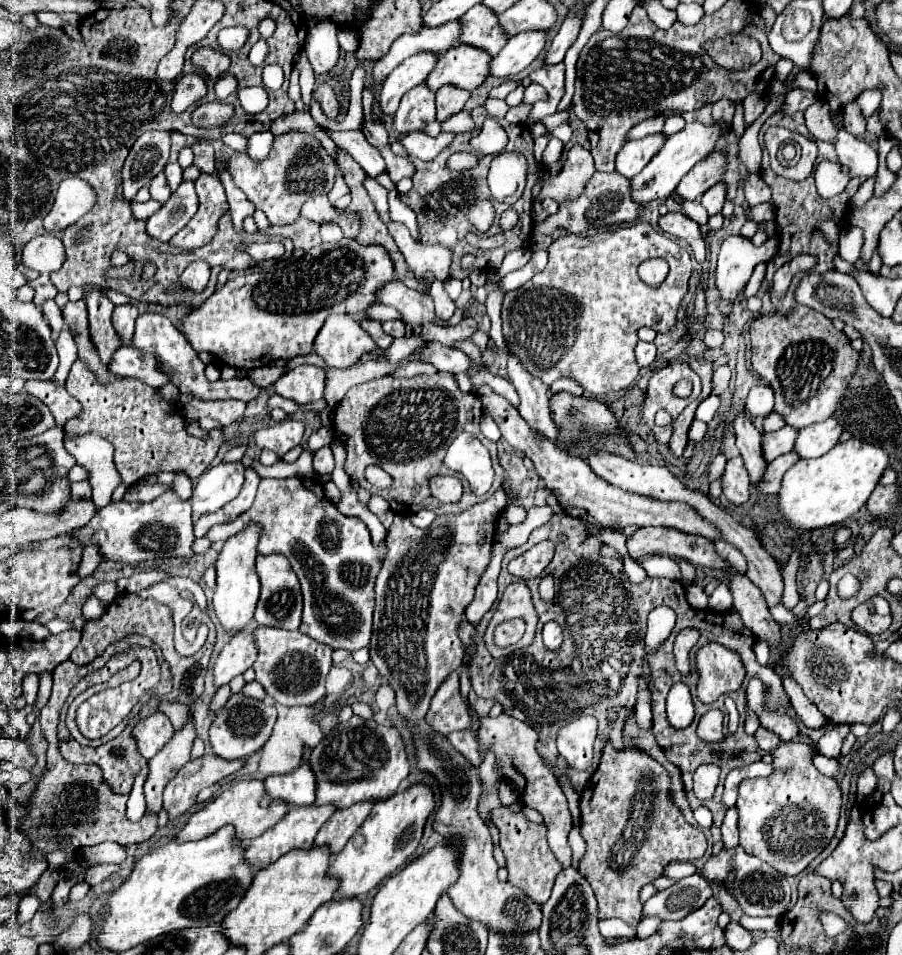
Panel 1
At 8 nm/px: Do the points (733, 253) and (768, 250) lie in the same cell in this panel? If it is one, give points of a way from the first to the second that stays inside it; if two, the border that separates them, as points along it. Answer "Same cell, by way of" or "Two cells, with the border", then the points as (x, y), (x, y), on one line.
Same cell, by way of (752, 255)

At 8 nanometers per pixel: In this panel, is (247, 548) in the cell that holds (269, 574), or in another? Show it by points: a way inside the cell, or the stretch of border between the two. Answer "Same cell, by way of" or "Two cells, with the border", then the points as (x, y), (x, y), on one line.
Two cells, with the border (253, 623), (255, 610), (260, 598), (261, 591), (261, 583), (258, 577), (258, 572), (256, 571), (256, 559), (259, 554)

